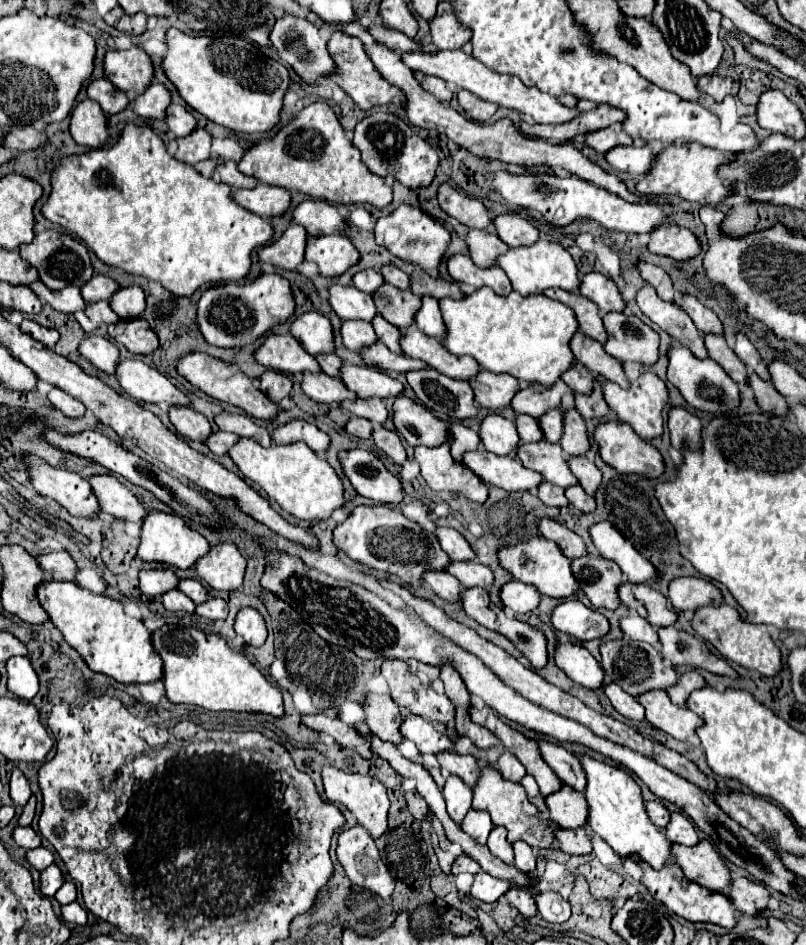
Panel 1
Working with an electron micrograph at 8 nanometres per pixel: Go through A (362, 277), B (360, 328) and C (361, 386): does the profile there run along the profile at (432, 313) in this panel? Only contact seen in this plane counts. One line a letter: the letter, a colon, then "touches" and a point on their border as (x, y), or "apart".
A: apart
B: apart
C: apart

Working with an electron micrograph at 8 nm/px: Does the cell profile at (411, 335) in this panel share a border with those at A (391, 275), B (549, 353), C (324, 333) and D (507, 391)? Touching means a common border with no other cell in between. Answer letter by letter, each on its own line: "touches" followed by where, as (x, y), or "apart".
A: apart
B: touches (459, 355)
C: apart
D: touches (474, 375)

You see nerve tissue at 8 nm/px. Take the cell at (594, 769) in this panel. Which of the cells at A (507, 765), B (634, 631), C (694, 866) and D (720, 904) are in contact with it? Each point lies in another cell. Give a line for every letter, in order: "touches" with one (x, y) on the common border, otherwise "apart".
A: apart
B: apart
C: touches (673, 856)
D: touches (659, 868)

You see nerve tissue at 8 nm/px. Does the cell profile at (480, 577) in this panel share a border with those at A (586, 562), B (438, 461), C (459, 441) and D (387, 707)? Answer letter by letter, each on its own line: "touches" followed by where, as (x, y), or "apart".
A: apart
B: apart
C: apart
D: apart

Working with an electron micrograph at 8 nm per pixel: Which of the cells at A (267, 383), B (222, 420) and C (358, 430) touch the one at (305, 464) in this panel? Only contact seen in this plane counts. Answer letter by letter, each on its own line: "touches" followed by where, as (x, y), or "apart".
A: apart
B: touches (256, 441)
C: apart

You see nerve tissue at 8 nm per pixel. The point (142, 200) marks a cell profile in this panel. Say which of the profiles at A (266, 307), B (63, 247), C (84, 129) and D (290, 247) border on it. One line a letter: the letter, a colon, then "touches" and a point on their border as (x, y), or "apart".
A: touches (225, 282)
B: touches (74, 236)
C: touches (98, 148)
D: touches (264, 244)

